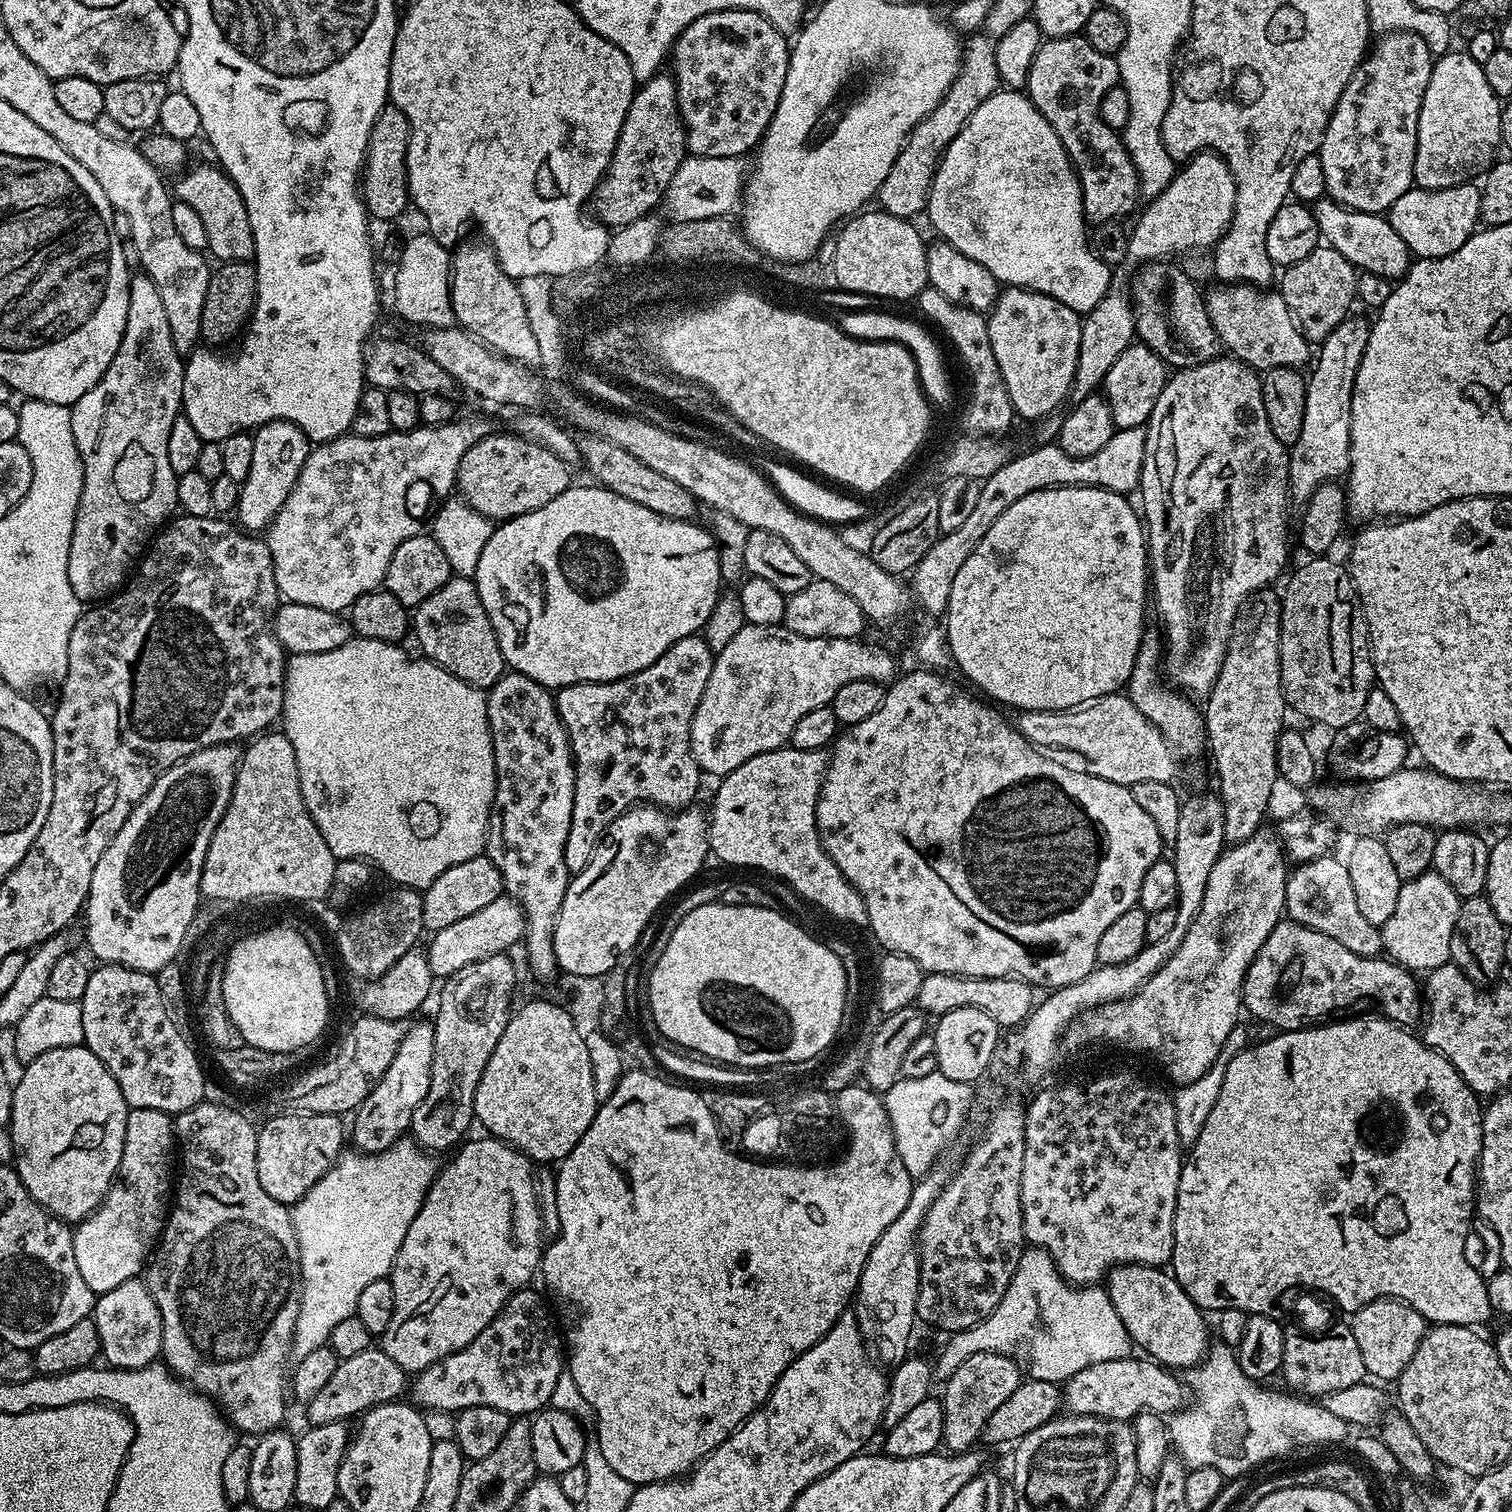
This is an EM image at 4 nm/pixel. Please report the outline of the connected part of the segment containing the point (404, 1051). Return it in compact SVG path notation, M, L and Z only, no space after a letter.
M420 1026L407 1031L398 1048L398 1054L394 1054L394 1062L382 1074L382 1078L370 1090L370 1094L360 1103L360 1107L354 1113L352 1128L350 1124L350 1140L357 1144L359 1151L364 1154L381 1154L387 1152L397 1140L401 1139L412 1127L412 1115L417 1106L426 1098L426 1090L430 1090L430 1070L434 1058L434 1038L432 1028Z

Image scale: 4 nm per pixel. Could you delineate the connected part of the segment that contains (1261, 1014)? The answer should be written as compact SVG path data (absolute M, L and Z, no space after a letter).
M1280 921L1245 971L1241 984L1245 1011L1279 1031L1300 1031L1325 1019L1324 1006L1332 1006L1332 980L1340 978L1340 960L1354 962L1352 953L1320 931L1296 921Z

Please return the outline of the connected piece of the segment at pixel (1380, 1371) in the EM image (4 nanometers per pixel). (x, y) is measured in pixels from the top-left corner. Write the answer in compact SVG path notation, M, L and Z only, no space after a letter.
M1395 1298L1375 1300L1351 1313L1350 1327L1354 1342L1358 1342L1358 1350L1362 1353L1365 1373L1369 1377L1377 1376L1372 1377L1377 1381L1395 1381L1400 1377L1410 1358L1414 1358L1426 1333L1424 1316L1403 1300Z

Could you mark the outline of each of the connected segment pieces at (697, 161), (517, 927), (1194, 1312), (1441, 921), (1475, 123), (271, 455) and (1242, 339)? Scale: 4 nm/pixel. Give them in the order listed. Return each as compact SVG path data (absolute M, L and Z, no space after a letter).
M685 155L684 161L678 166L674 178L670 182L666 193L666 205L673 212L677 221L681 220L701 220L711 216L728 216L731 208L736 203L741 203L742 193L746 188L746 175L744 176L745 161L738 156L730 158L710 158L709 156Z
M502 894L490 902L490 906L482 906L478 914L470 914L454 922L431 937L432 945L427 945L428 961L432 967L433 977L455 977L466 966L474 962L482 962L491 956L507 953L516 943L523 941L526 936L526 919L524 905L515 897Z
M1127 1265L1115 1269L1106 1280L1106 1291L1110 1302L1114 1306L1114 1310L1118 1310L1118 1318L1122 1318L1122 1326L1126 1326L1128 1331L1128 1339L1133 1345L1136 1344L1144 1352L1149 1352L1147 1354L1153 1361L1157 1364L1163 1366L1169 1370L1179 1370L1178 1368L1184 1368L1183 1370L1191 1370L1201 1363L1208 1355L1210 1351L1210 1341L1208 1342L1208 1332L1210 1336L1210 1324L1204 1321L1205 1313L1201 1310L1198 1305L1196 1305L1186 1293L1182 1290L1180 1283L1176 1281L1175 1276L1172 1275L1171 1271L1161 1270L1160 1268L1145 1268L1139 1265Z
M1426 871L1413 880L1405 880L1401 883L1400 893L1397 898L1397 905L1387 922L1380 928L1380 936L1384 939L1383 951L1401 968L1411 970L1413 973L1421 972L1427 974L1433 968L1441 968L1449 963L1452 957L1452 936L1457 935L1456 923L1462 900L1446 882L1446 878L1439 876L1437 872Z
M1449 50L1433 63L1430 82L1422 98L1422 110L1418 114L1418 142L1416 143L1416 161L1412 175L1415 187L1425 188L1429 192L1438 192L1443 188L1457 188L1477 179L1476 175L1487 173L1497 159L1496 151L1502 148L1500 139L1501 97L1490 90L1486 82L1484 66L1474 62L1467 51Z
M271 420L269 424L260 425L252 441L254 462L250 465L250 474L246 474L243 484L239 485L234 512L245 533L260 534L272 524L294 490L310 451L310 441L297 424L285 420Z
M1244 290L1239 300L1232 292L1220 292L1213 300L1207 301L1208 317L1216 327L1221 345L1228 348L1235 359L1245 363L1253 370L1269 368L1303 369L1303 364L1309 363L1308 341L1300 331L1292 312L1279 294L1272 294L1264 302L1252 302L1251 296Z

